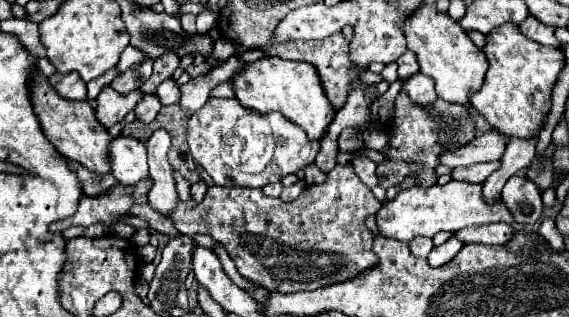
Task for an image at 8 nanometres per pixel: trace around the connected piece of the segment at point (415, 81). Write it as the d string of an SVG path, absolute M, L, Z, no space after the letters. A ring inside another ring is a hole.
M415 73L413 77L405 79L401 83L401 91L407 93L407 97L413 101L413 103L419 103L421 107L433 107L435 105L435 89L433 89L433 79L423 75L423 73Z

